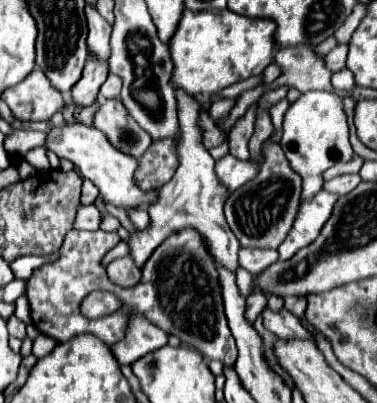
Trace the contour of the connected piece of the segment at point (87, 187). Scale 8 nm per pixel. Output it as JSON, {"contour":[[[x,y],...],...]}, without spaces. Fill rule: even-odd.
{"contour":[[[83,179],[81,188],[82,206],[94,203],[98,195],[99,191],[96,186],[90,180]]]}

